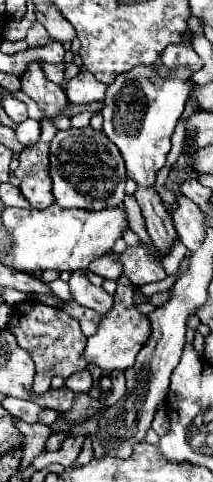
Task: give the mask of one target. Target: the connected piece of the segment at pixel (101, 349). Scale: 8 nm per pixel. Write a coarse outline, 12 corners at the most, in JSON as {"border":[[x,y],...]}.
{"border":[[117,279],[113,309],[83,357],[105,373],[129,369],[147,333],[133,285]]}

